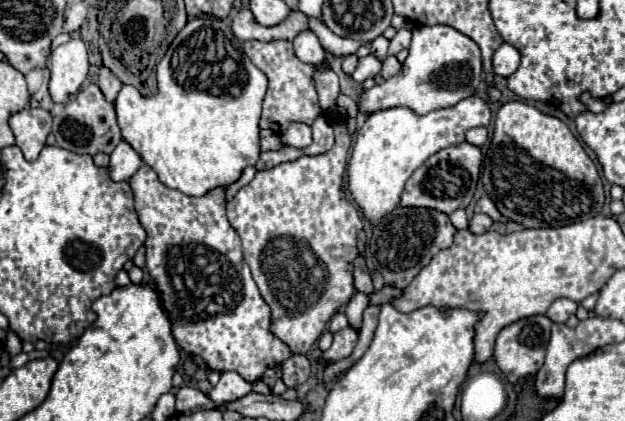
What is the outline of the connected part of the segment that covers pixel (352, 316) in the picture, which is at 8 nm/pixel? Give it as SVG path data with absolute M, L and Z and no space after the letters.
M356 292L352 296L352 300L348 302L344 314L348 316L348 324L354 330L360 330L360 326L362 326L362 312L364 312L366 306L368 306L368 296L366 294L360 294L360 292Z

